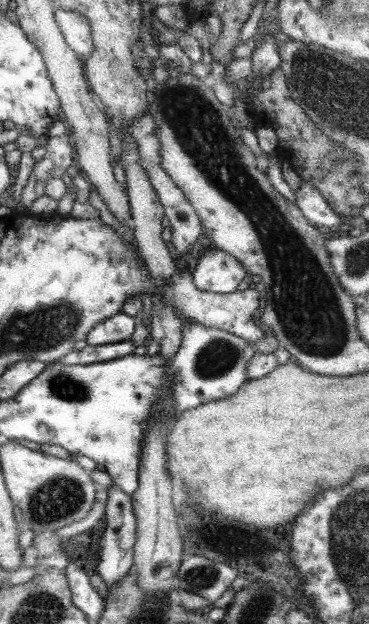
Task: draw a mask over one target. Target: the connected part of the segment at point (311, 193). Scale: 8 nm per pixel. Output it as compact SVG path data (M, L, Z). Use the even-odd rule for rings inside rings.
M302 181L299 188L294 191L295 205L302 216L319 229L335 227L344 221L326 204L321 194L306 181Z

